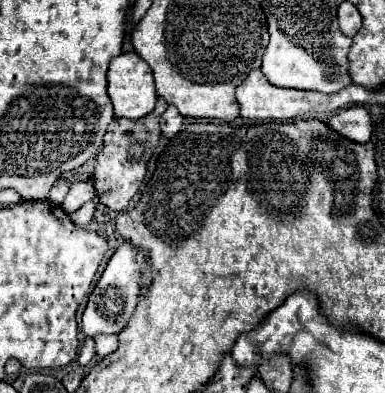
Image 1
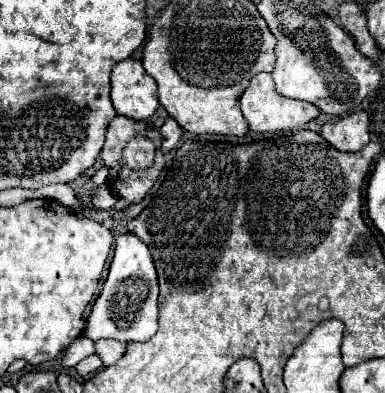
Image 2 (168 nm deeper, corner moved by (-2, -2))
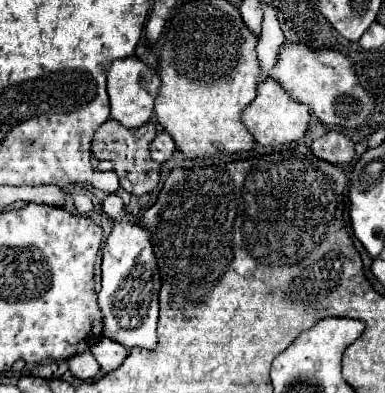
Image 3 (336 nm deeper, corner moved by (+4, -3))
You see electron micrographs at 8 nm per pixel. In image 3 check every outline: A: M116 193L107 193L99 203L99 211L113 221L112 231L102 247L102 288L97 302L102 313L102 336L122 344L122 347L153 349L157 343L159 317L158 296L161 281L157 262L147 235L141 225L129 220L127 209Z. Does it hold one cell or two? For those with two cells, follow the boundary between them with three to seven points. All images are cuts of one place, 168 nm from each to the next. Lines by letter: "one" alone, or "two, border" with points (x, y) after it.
A: one

